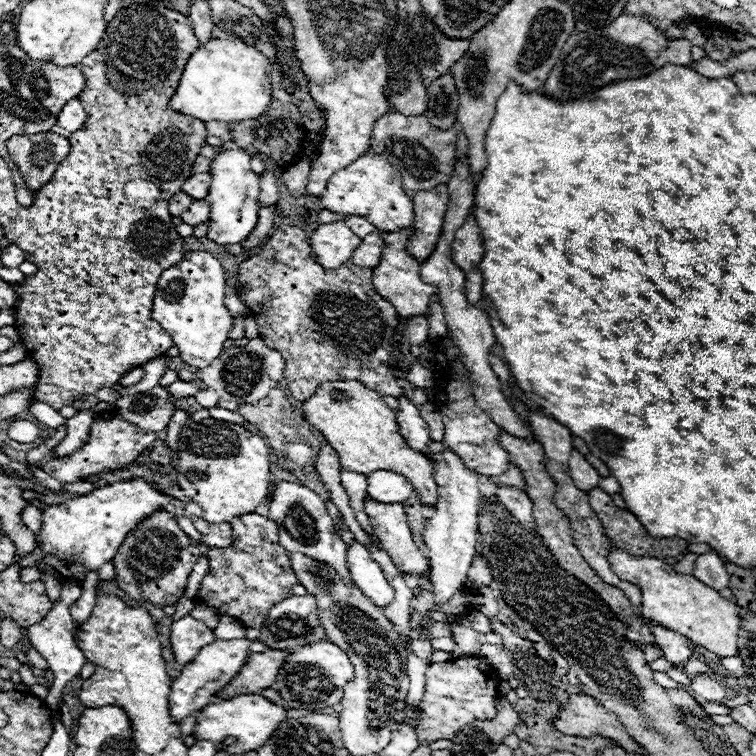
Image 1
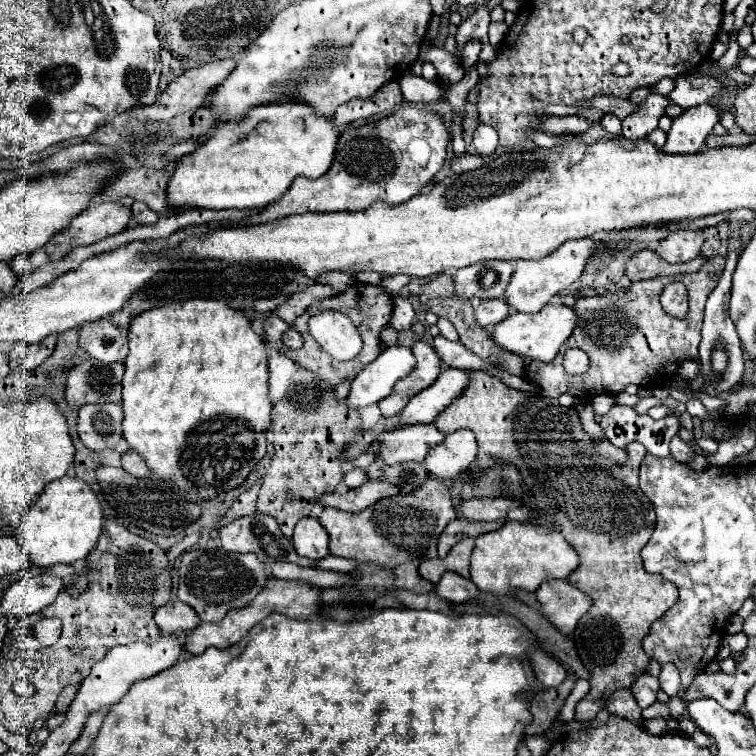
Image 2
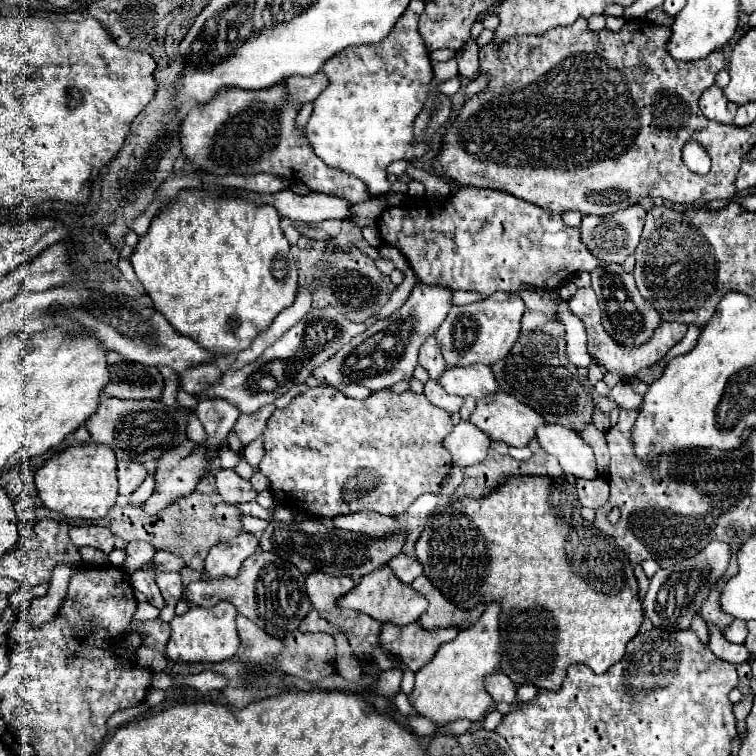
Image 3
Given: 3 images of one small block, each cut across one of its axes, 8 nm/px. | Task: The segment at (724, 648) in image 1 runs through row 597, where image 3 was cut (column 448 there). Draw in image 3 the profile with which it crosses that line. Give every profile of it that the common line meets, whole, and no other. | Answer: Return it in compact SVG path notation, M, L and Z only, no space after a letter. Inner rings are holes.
M490 602L474 626L460 630L452 642L440 646L432 662L416 672L416 686L410 694L410 702L420 712L420 716L444 726L446 722L458 718L468 718L472 722L482 720L490 712L494 700L488 694L484 682L490 674L500 670L502 662L500 612L500 602Z

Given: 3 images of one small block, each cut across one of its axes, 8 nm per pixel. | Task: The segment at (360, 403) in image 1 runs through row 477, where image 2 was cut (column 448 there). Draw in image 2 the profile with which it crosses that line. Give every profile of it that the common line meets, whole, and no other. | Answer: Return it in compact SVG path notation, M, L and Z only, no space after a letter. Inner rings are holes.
M468 370L468 386L464 392L444 408L434 420L440 432L454 432L458 428L470 428L478 434L478 452L480 462L474 462L480 468L490 468L496 464L512 464L524 476L524 490L530 494L524 504L536 508L540 516L534 524L546 526L552 524L558 528L564 538L574 546L580 556L580 566L574 574L568 576L572 584L576 584L582 592L586 592L594 604L592 608L580 618L574 630L574 642L580 652L582 662L592 672L590 678L590 692L576 704L574 720L576 722L590 722L596 714L606 706L610 696L620 690L632 686L632 682L646 672L650 658L642 648L642 638L648 634L654 620L658 620L678 598L678 590L672 582L668 582L660 574L650 574L642 566L640 550L650 540L656 514L648 496L638 486L638 468L644 458L644 446L634 444L630 446L630 458L624 466L612 466L612 462L600 458L600 454L590 446L588 434L582 430L578 414L574 408L562 406L558 400L544 398L542 394L528 394L522 390L514 390L506 386L502 380L492 378L488 372L482 370Z

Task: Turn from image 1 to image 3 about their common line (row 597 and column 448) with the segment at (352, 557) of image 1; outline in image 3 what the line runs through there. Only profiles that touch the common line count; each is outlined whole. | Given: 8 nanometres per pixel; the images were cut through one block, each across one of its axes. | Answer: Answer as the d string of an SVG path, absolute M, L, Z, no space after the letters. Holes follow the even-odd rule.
M470 364L470 366L448 366L438 384L454 396L472 396L476 400L496 392L496 380L490 366L484 364Z

